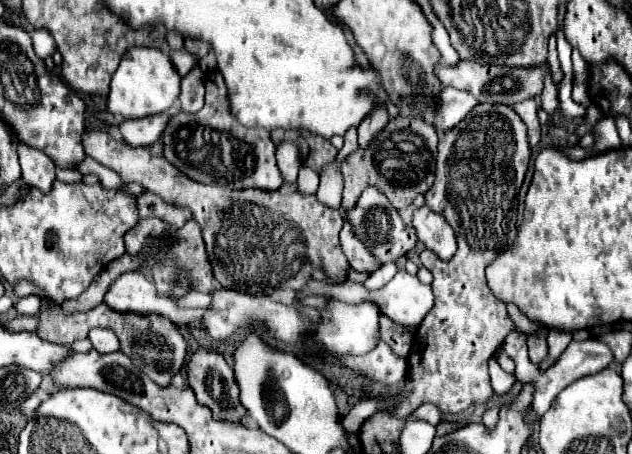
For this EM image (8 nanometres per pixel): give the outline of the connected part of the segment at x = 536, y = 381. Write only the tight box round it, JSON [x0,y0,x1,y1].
[503,329,613,417]

